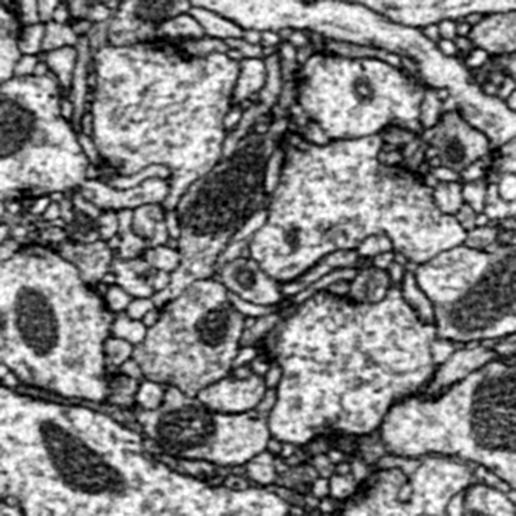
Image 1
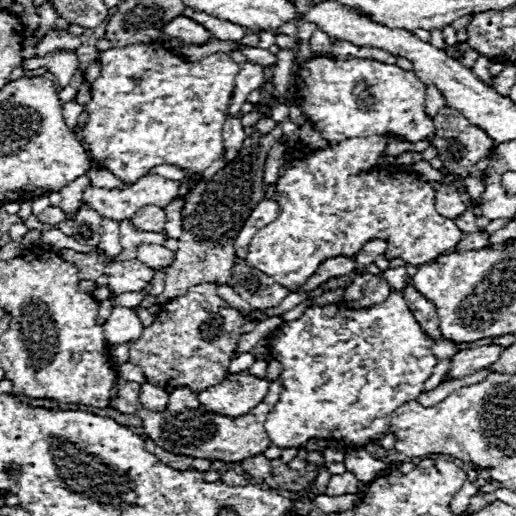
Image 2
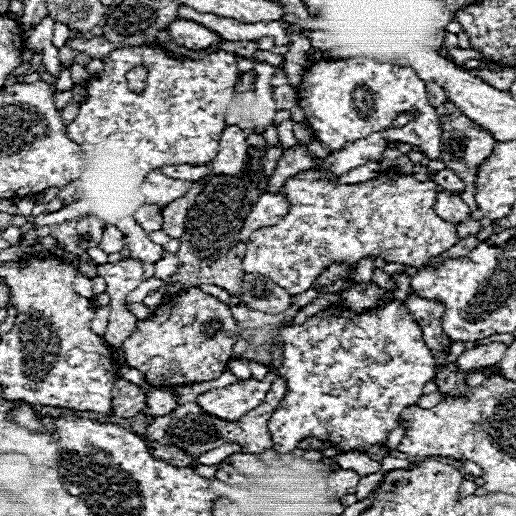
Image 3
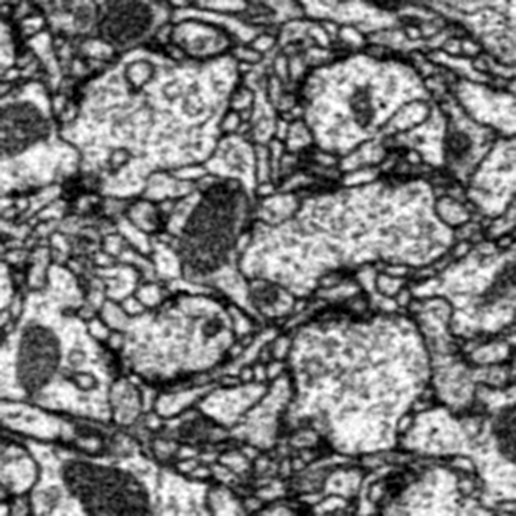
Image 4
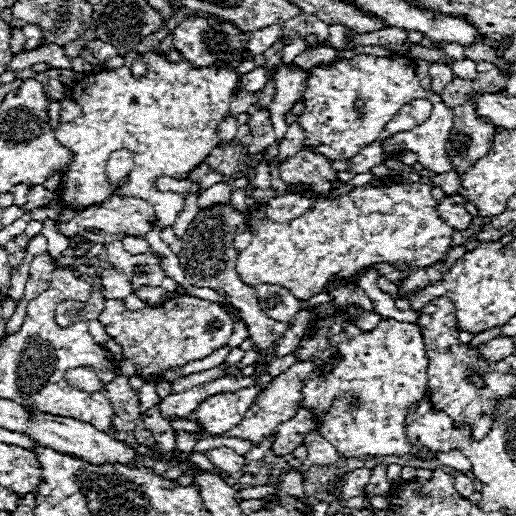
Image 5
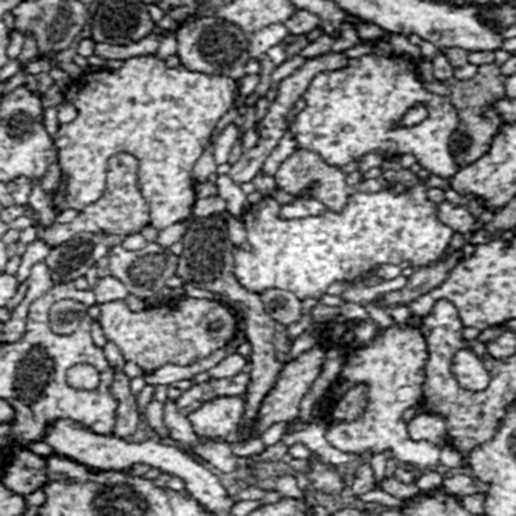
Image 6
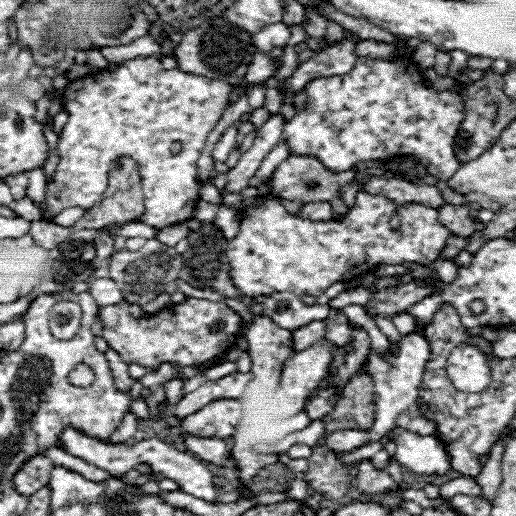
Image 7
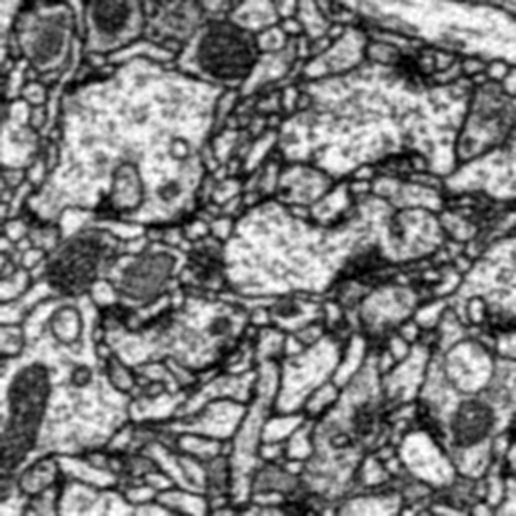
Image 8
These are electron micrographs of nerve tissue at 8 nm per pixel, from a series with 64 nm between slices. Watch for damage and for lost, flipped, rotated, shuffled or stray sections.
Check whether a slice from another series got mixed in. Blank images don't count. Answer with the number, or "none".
none

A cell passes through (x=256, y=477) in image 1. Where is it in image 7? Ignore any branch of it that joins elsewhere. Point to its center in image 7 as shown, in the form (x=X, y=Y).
(x=211, y=450)

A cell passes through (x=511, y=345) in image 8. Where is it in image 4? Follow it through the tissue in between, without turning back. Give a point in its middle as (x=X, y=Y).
(x=497, y=352)

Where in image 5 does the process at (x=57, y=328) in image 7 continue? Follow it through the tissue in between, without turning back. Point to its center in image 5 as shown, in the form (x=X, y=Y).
(x=67, y=312)

